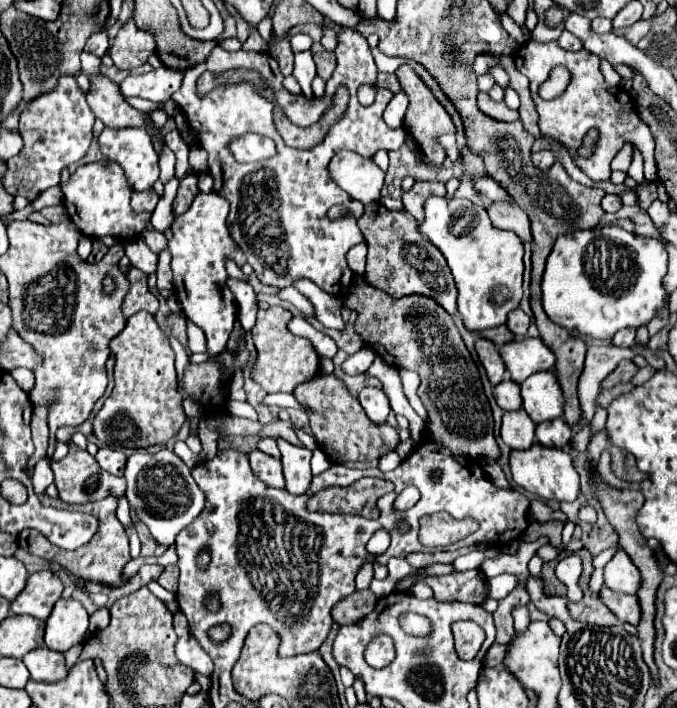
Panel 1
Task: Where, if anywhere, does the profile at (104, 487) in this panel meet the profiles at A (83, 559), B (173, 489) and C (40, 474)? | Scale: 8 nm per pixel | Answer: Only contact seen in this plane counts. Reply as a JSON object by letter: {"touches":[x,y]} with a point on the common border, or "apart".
{"A":{"touches":[91,501]},"B":{"touches":[126,483]},"C":{"touches":[51,470]}}

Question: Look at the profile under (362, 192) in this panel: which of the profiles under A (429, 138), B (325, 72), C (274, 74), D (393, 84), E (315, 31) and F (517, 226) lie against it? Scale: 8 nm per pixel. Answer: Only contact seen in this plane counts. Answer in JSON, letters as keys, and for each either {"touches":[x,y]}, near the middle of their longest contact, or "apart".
{"A":"apart","B":"apart","C":{"touches":[337,183]},"D":"apart","E":"apart","F":"apart"}

